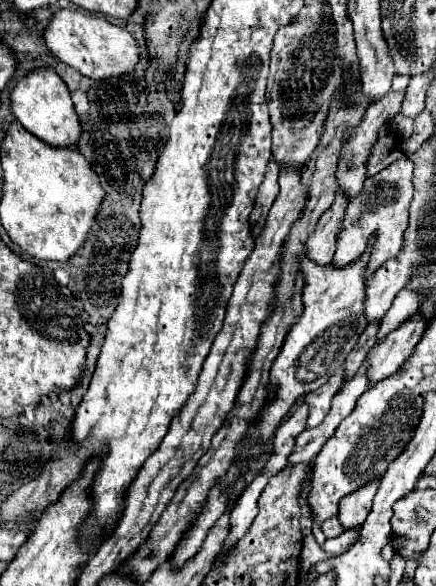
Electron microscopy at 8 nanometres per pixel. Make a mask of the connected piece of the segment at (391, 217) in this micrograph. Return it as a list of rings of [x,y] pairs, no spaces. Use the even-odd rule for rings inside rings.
[[[401,157],[391,167],[387,167],[383,173],[373,175],[371,179],[365,181],[363,191],[355,199],[351,199],[351,203],[347,207],[347,215],[343,219],[343,231],[339,233],[337,251],[335,251],[335,257],[331,263],[343,267],[343,265],[359,259],[359,255],[365,251],[367,241],[373,233],[377,233],[377,241],[375,241],[375,251],[371,251],[367,279],[373,275],[373,271],[379,265],[383,265],[387,259],[391,259],[399,253],[399,247],[403,243],[403,231],[407,229],[407,217],[409,217],[407,209],[409,209],[409,203],[413,197],[411,179],[413,179],[413,161],[407,157]]]

